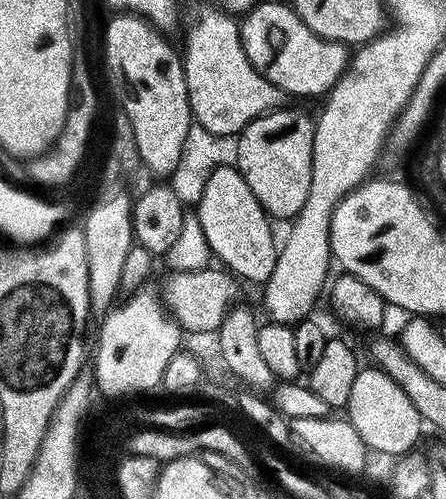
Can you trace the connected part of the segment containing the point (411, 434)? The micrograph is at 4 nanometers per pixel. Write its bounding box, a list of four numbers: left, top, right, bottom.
[346,367,421,458]

